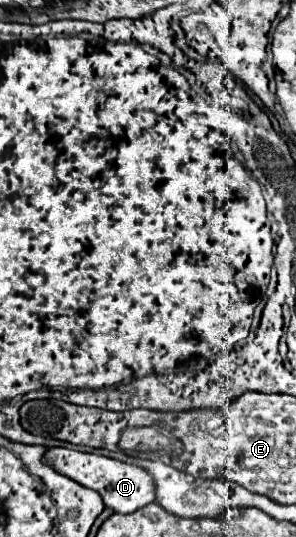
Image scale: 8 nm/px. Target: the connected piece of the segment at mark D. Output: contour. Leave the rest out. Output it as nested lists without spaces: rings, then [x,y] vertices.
[[[50,447],[44,453],[42,459],[56,473],[66,475],[66,477],[74,479],[76,483],[100,493],[100,497],[104,501],[104,507],[110,507],[114,513],[134,513],[134,511],[138,511],[144,505],[154,501],[152,479],[144,469],[140,469],[136,465],[128,465],[128,463],[108,459],[108,457],[102,457],[102,455],[72,451],[72,449],[66,449],[66,447]]]

